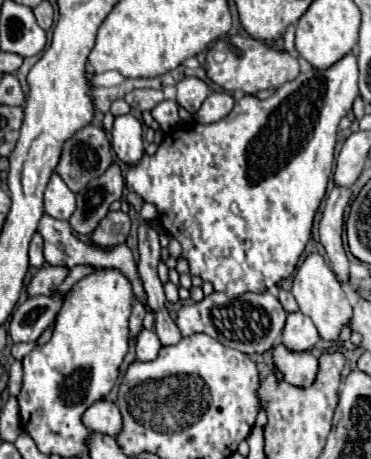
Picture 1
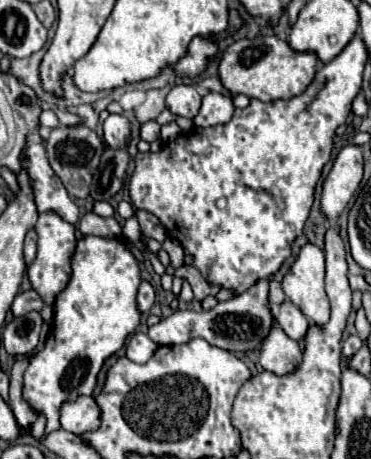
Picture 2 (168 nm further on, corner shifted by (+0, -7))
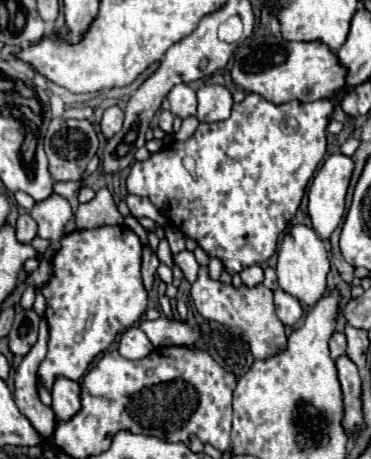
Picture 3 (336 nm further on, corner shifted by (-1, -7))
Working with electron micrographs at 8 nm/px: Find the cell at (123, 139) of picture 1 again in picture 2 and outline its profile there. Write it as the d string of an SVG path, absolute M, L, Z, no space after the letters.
M108 115L102 129L104 129L104 141L108 147L116 149L126 145L126 139L130 135L130 123L124 115Z

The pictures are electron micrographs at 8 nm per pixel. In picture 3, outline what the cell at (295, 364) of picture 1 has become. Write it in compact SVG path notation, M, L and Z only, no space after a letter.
M201 267L199 277L191 287L191 299L197 307L197 311L205 319L213 319L229 329L243 331L255 359L267 359L271 353L285 351L285 347L287 347L285 325L281 323L281 319L275 313L273 291L269 291L265 285L257 285L257 287L241 285L239 289L233 289L231 285L223 285L219 281L209 279L207 267Z

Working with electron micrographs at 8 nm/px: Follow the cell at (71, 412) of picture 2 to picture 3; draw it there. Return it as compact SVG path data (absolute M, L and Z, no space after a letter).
M57 379L51 391L53 413L57 423L73 419L81 411L81 385L69 379Z

